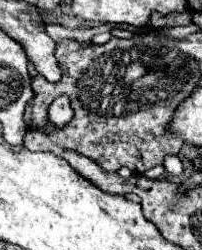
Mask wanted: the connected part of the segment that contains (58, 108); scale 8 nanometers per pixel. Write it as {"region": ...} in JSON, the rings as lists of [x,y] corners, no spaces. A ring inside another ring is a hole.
{"region":[[[66,93],[60,95],[60,97],[56,97],[56,99],[52,101],[52,105],[48,107],[48,121],[50,121],[56,129],[68,125],[68,123],[72,121],[72,117],[74,117],[74,111],[72,111],[72,107],[70,107],[70,99],[68,99]]]}

